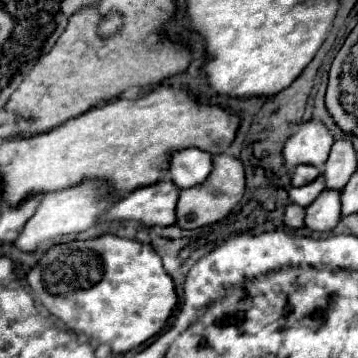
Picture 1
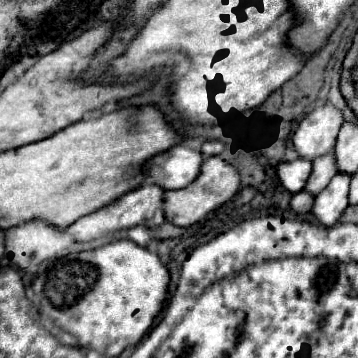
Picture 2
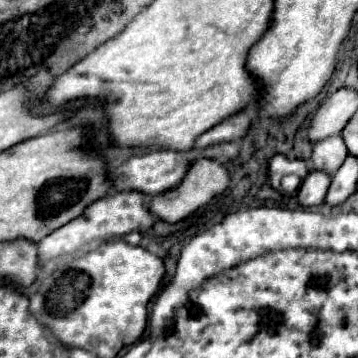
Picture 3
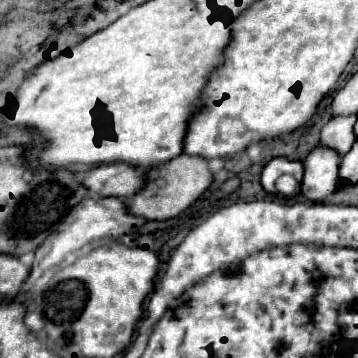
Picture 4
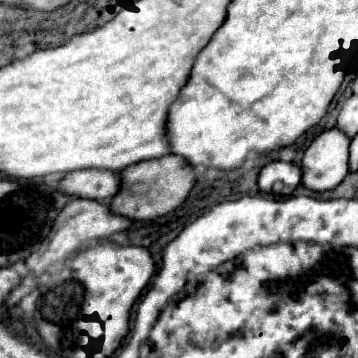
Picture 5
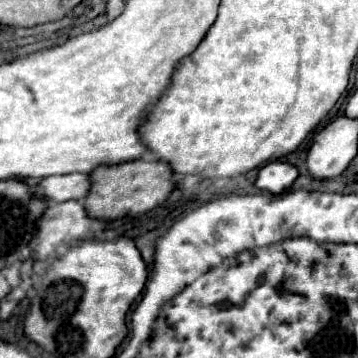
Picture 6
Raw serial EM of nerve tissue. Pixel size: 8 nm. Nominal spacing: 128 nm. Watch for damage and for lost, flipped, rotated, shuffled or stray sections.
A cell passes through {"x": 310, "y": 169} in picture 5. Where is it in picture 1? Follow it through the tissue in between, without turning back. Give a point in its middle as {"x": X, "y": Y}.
{"x": 295, "y": 216}

